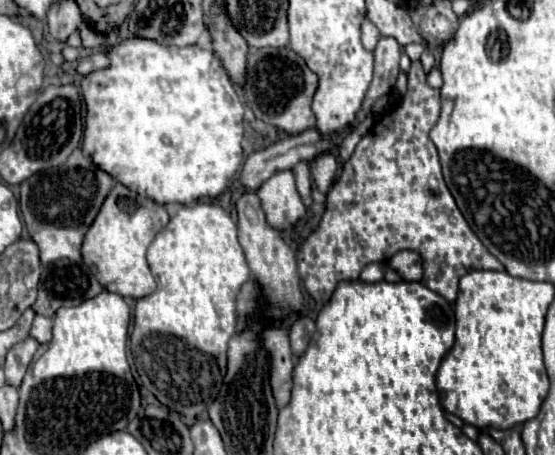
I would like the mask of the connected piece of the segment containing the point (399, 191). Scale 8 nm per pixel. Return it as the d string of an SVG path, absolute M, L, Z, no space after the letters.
M412 61L412 67L408 71L408 91L404 93L400 105L394 107L390 115L384 115L382 119L378 119L374 127L368 131L368 135L360 139L352 157L342 165L342 173L328 193L324 223L320 221L320 227L308 235L302 249L298 251L298 257L296 257L298 275L304 281L306 291L316 301L326 303L332 291L336 289L338 281L358 279L360 271L368 263L376 263L376 261L386 263L396 251L402 251L402 249L412 249L420 253L422 267L424 267L422 283L448 301L456 299L458 279L464 273L472 269L494 271L504 269L504 265L486 251L480 239L472 233L472 229L468 227L466 219L458 211L454 197L450 195L442 179L438 151L428 137L428 131L438 121L438 115L440 115L440 91L428 87L422 63Z

